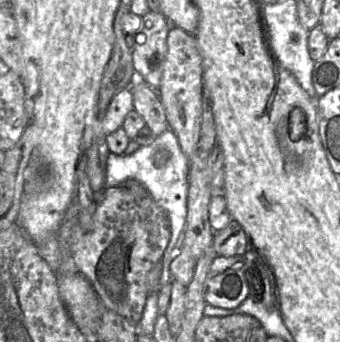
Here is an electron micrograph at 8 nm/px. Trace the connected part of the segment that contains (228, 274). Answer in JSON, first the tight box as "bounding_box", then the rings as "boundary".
{"bounding_box":[204,256,249,309],"boundary":[[[218,256],[212,262],[204,283],[206,304],[234,309],[249,296],[248,264],[242,256]]]}

